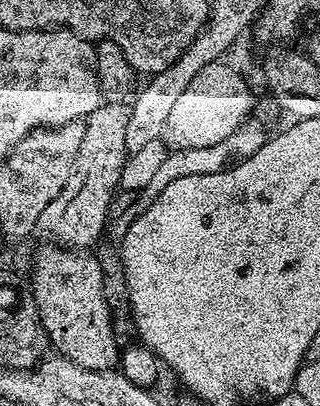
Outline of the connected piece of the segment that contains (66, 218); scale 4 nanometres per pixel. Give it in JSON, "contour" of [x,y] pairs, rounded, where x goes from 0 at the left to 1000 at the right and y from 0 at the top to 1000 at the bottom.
{"contour":[[[325,249],[259,300],[253,365],[241,372],[241,394],[228,394],[228,424],[166,502],[128,522],[119,564],[138,567],[163,599],[203,611],[284,611],[319,581],[322,554],[334,537],[341,547],[353,517],[347,495],[359,488],[359,468],[375,466],[378,424],[400,387],[391,320],[406,286],[406,268],[388,254]]]}

